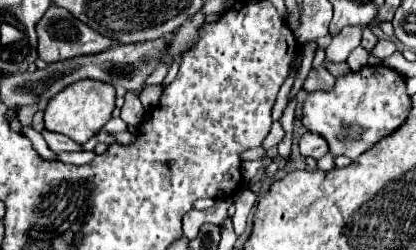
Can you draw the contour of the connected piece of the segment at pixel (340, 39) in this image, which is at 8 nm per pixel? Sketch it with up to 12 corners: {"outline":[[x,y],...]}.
{"outline":[[363,26],[343,28],[327,46],[329,62],[345,62]]}

